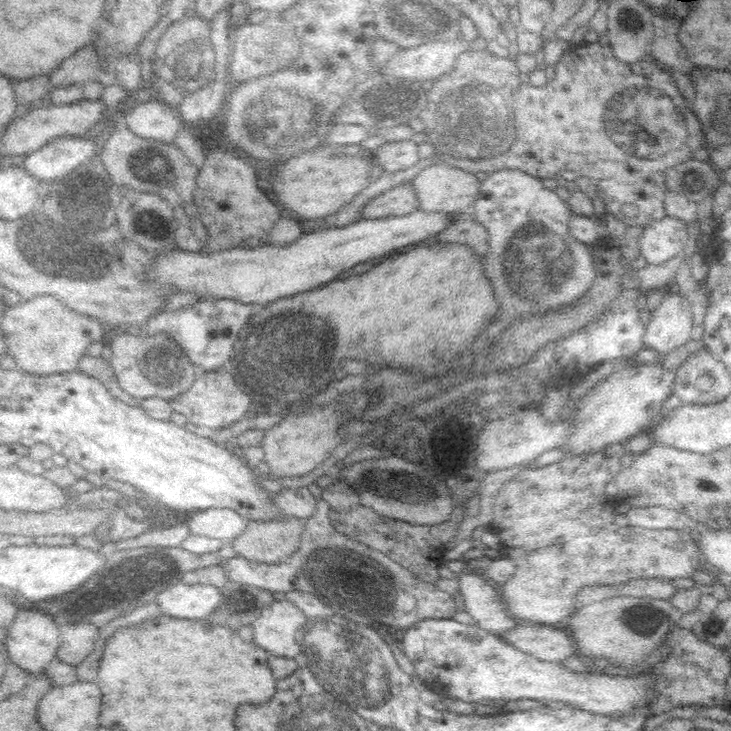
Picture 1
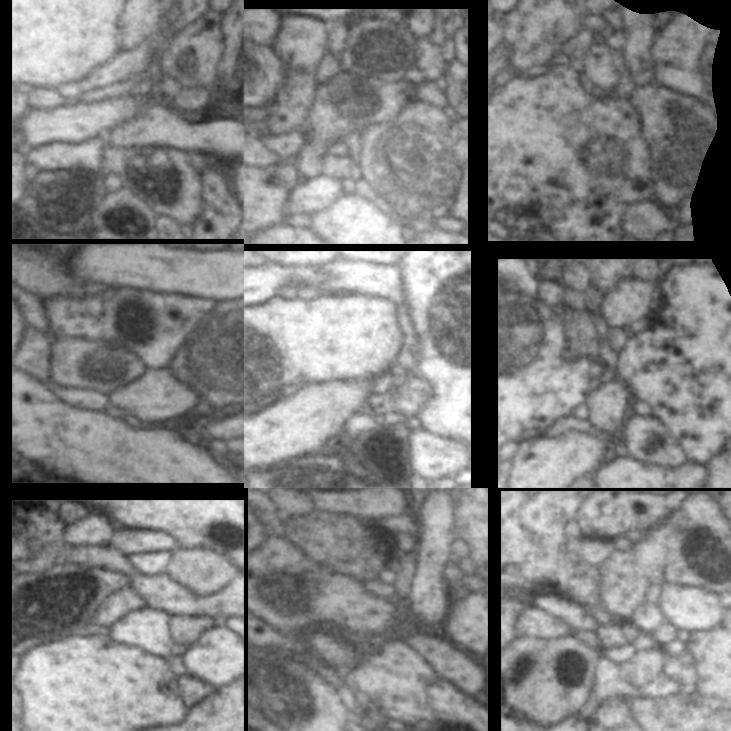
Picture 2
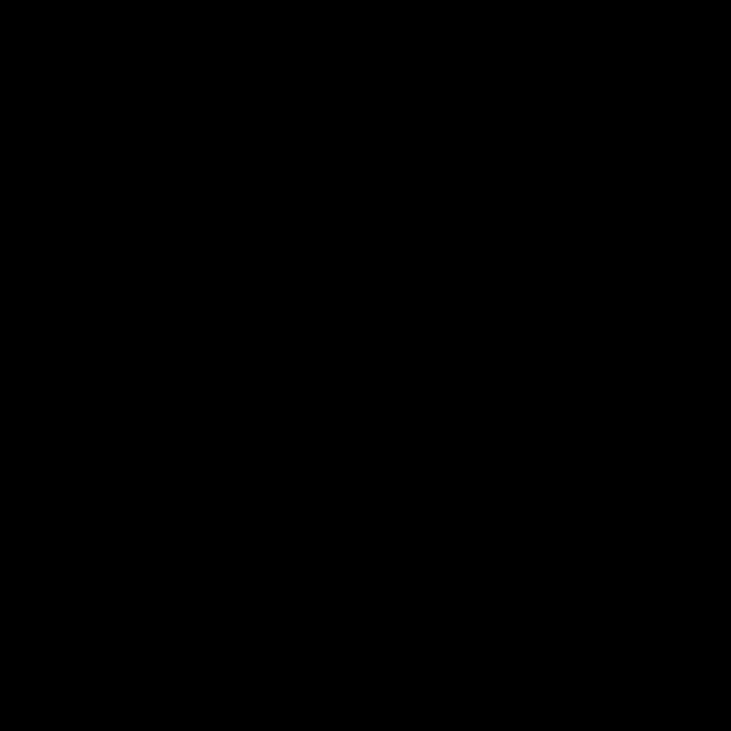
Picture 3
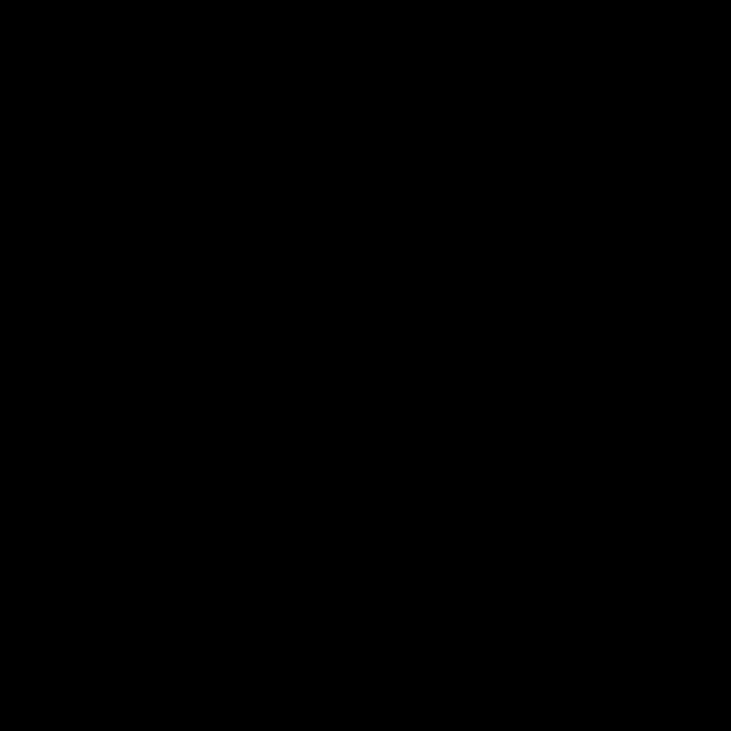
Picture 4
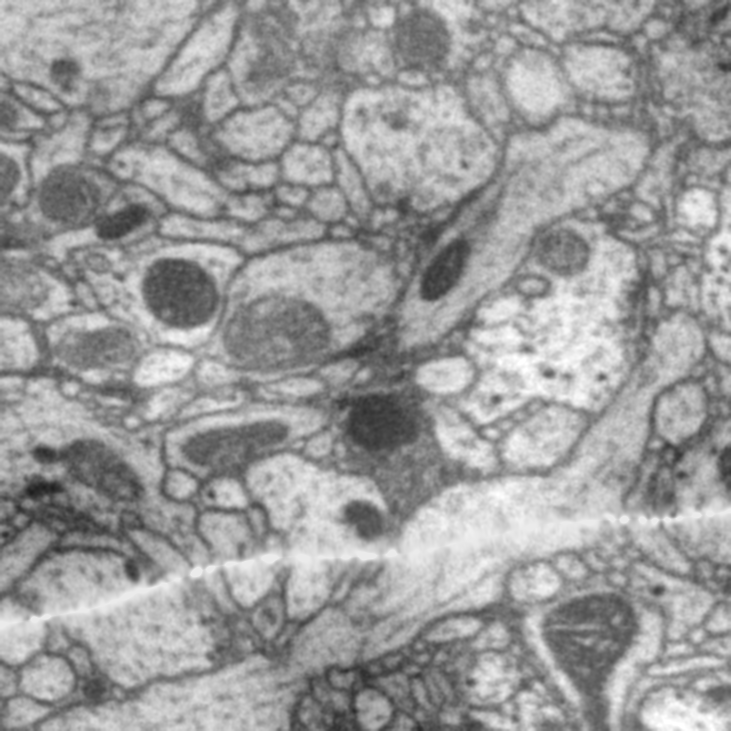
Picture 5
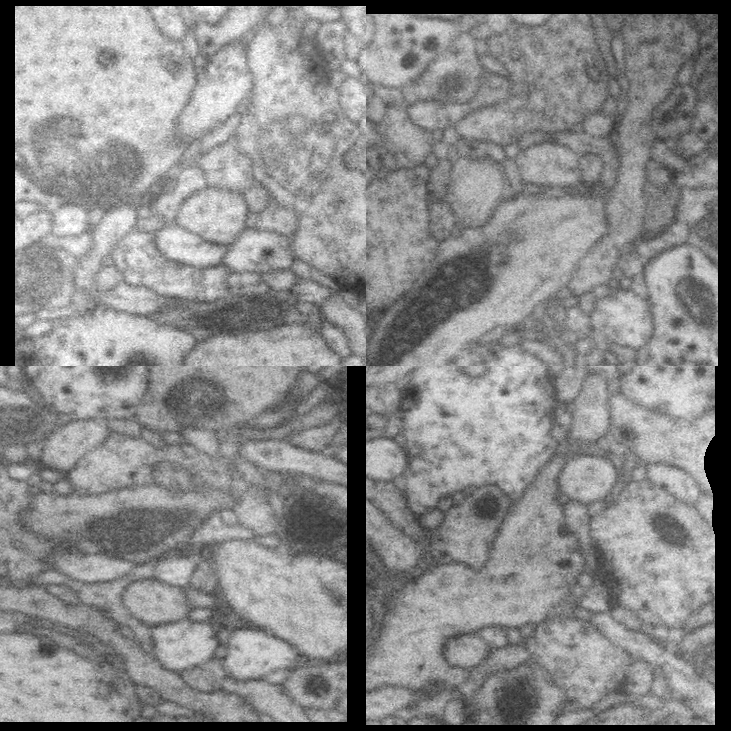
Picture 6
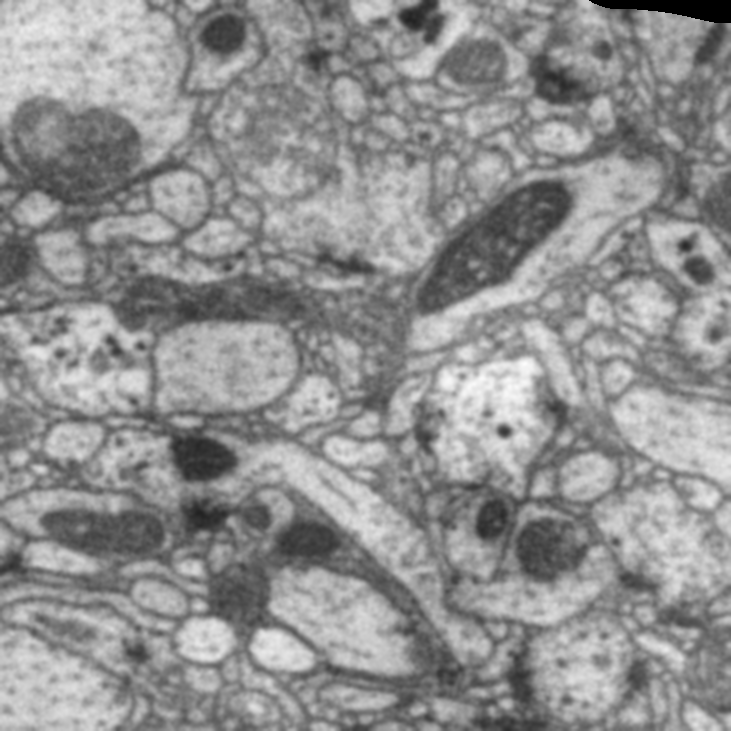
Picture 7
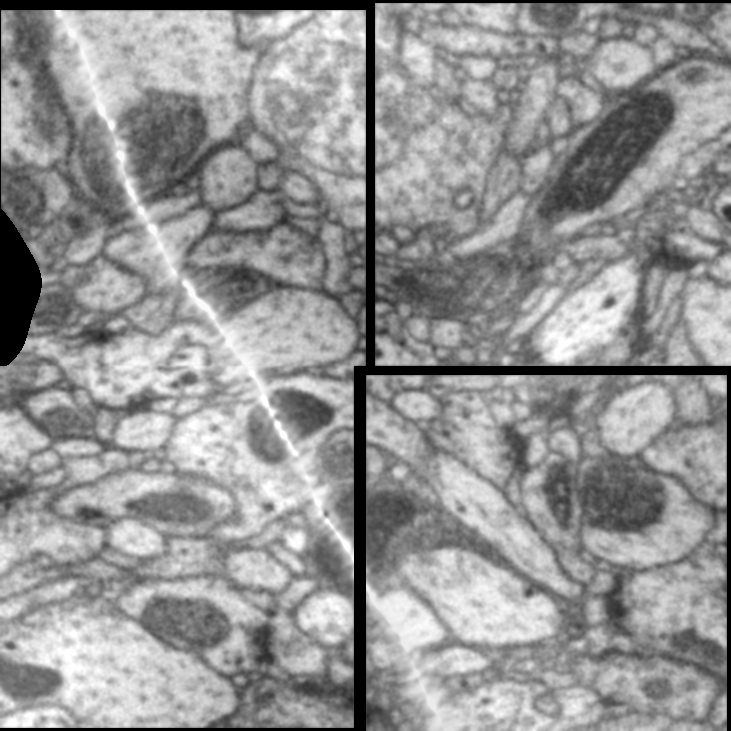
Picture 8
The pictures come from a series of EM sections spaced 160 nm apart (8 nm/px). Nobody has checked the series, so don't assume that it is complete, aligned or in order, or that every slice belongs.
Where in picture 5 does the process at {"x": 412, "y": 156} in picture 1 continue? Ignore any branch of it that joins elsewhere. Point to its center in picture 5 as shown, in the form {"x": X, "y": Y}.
{"x": 313, "y": 166}

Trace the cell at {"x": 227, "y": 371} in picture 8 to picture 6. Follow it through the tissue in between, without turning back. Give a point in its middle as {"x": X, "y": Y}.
{"x": 219, "y": 372}

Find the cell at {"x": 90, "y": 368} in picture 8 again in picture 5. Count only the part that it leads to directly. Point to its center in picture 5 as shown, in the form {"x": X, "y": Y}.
{"x": 173, "y": 290}

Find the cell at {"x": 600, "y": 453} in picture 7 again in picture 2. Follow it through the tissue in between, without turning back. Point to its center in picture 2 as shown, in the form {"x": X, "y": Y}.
{"x": 625, "y": 479}

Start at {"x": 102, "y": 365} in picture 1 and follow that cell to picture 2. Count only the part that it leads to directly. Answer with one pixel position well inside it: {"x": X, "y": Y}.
{"x": 34, "y": 355}

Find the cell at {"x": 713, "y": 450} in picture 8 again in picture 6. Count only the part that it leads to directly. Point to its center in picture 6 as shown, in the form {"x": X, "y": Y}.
{"x": 661, "y": 559}

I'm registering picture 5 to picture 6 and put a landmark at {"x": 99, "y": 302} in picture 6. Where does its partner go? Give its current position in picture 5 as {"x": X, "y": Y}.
{"x": 129, "y": 227}

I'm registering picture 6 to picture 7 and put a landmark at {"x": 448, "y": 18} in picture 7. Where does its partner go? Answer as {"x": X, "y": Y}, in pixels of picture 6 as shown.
{"x": 434, "y": 42}

